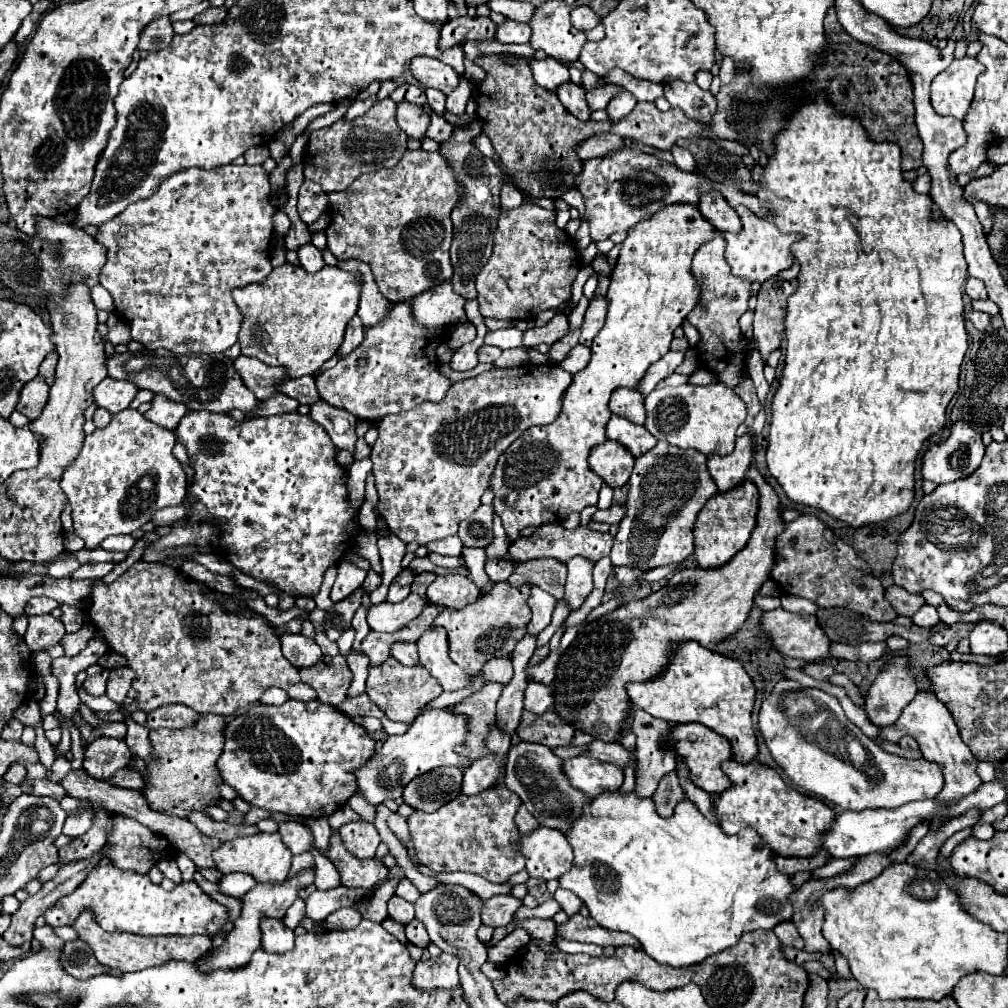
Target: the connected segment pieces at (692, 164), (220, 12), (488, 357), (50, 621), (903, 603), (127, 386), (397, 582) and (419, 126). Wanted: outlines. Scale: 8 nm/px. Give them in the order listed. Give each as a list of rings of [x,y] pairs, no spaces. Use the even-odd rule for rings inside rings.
[[[674,145],[672,147],[672,155],[674,155],[674,163],[676,163],[676,167],[678,169],[682,169],[682,171],[688,171],[688,173],[692,173],[692,171],[696,171],[696,161],[694,161],[694,157],[690,155],[690,151],[688,149],[682,149],[682,147],[678,147],[678,145]]]
[[[210,7],[210,9],[206,9],[204,13],[196,15],[194,21],[196,21],[198,25],[214,25],[214,23],[218,23],[218,21],[224,21],[226,17],[228,17],[228,9],[226,9],[226,7]]]
[[[482,345],[478,349],[478,361],[480,363],[494,363],[500,357],[502,349],[500,347],[492,347],[492,345]]]
[[[52,615],[28,617],[28,633],[24,641],[34,653],[50,649],[52,645],[60,643],[62,637],[64,637],[64,625],[60,619],[54,619]]]
[[[890,587],[890,589],[886,589],[886,599],[896,609],[896,613],[904,615],[904,617],[912,617],[912,613],[916,613],[916,609],[920,609],[924,605],[922,595],[908,593],[902,587]]]
[[[106,377],[104,381],[100,381],[94,389],[94,403],[110,413],[120,413],[122,409],[126,409],[132,399],[136,397],[138,389],[134,383],[130,381],[116,381]]]
[[[404,569],[392,583],[390,583],[390,591],[388,591],[388,601],[390,603],[400,603],[410,595],[410,585],[414,581],[414,573]]]
[[[402,101],[398,103],[398,109],[396,109],[396,123],[408,137],[422,139],[424,131],[430,125],[430,115],[422,107]]]

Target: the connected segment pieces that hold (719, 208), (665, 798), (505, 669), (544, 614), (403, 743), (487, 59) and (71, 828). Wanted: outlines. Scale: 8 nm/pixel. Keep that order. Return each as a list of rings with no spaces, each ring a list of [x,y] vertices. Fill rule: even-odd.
[[[706,193],[698,205],[704,219],[720,233],[738,233],[740,231],[740,217],[738,213],[728,207],[728,201],[718,193]]]
[[[676,771],[666,773],[662,777],[656,793],[652,795],[654,805],[656,805],[656,811],[658,811],[660,817],[670,817],[670,809],[674,809],[674,805],[678,805],[685,798],[686,795],[682,787],[680,787],[680,781],[678,781]]]
[[[496,657],[496,659],[488,661],[488,665],[484,665],[484,669],[480,669],[480,673],[476,673],[476,677],[484,679],[484,685],[486,683],[508,685],[512,675],[514,675],[514,669],[512,669],[510,657]]]
[[[532,585],[532,595],[530,595],[532,621],[528,623],[528,633],[540,633],[544,627],[548,627],[554,605],[556,605],[556,599],[550,593]]]
[[[426,709],[404,735],[390,735],[380,751],[376,751],[364,767],[356,769],[356,785],[358,793],[370,803],[380,805],[386,799],[400,799],[404,787],[418,775],[444,767],[444,765],[456,765],[466,769],[468,759],[454,753],[458,745],[464,745],[468,737],[468,719],[450,713],[448,709]]]
[[[480,55],[476,65],[486,71],[486,79],[472,89],[472,99],[478,105],[476,115],[484,133],[492,141],[506,177],[516,189],[532,197],[558,199],[562,193],[574,189],[576,173],[582,169],[582,159],[576,157],[576,145],[580,145],[584,137],[594,137],[596,133],[616,133],[618,121],[606,119],[596,123],[572,117],[558,101],[556,93],[536,85],[532,69],[524,57],[514,63],[504,63],[498,55]]]
[[[88,809],[88,811],[82,813],[82,815],[72,815],[72,817],[66,819],[62,833],[64,833],[66,837],[74,839],[74,837],[78,837],[78,835],[84,835],[84,833],[92,827],[92,821],[94,821],[92,809]]]

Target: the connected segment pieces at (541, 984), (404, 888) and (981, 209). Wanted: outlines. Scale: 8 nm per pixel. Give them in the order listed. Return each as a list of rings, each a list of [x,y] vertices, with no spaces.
[[[524,945],[508,963],[506,975],[498,981],[492,981],[496,995],[502,1003],[512,1005],[518,997],[526,997],[532,1001],[550,1001],[574,993],[588,991],[602,1001],[614,1001],[616,987],[624,981],[638,981],[654,991],[668,991],[674,987],[686,985],[686,969],[670,969],[652,961],[646,953],[638,953],[632,947],[618,947],[612,957],[590,957],[590,955],[568,955],[558,949],[542,951],[536,945]]]
[[[402,879],[400,885],[398,885],[398,889],[396,889],[396,895],[402,897],[402,899],[406,899],[408,903],[416,903],[416,899],[420,897],[420,891],[408,879]]]
[[[974,201],[972,205],[974,205],[976,215],[980,223],[982,223],[982,227],[984,227],[984,235],[988,237],[988,233],[992,231],[992,213],[988,205],[984,205],[984,203],[980,203],[980,201]]]

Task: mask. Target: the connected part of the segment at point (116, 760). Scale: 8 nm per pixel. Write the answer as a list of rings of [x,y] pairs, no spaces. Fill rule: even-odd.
[[[98,737],[86,747],[84,771],[94,779],[108,779],[118,769],[126,767],[130,759],[132,759],[132,753],[122,739]]]

